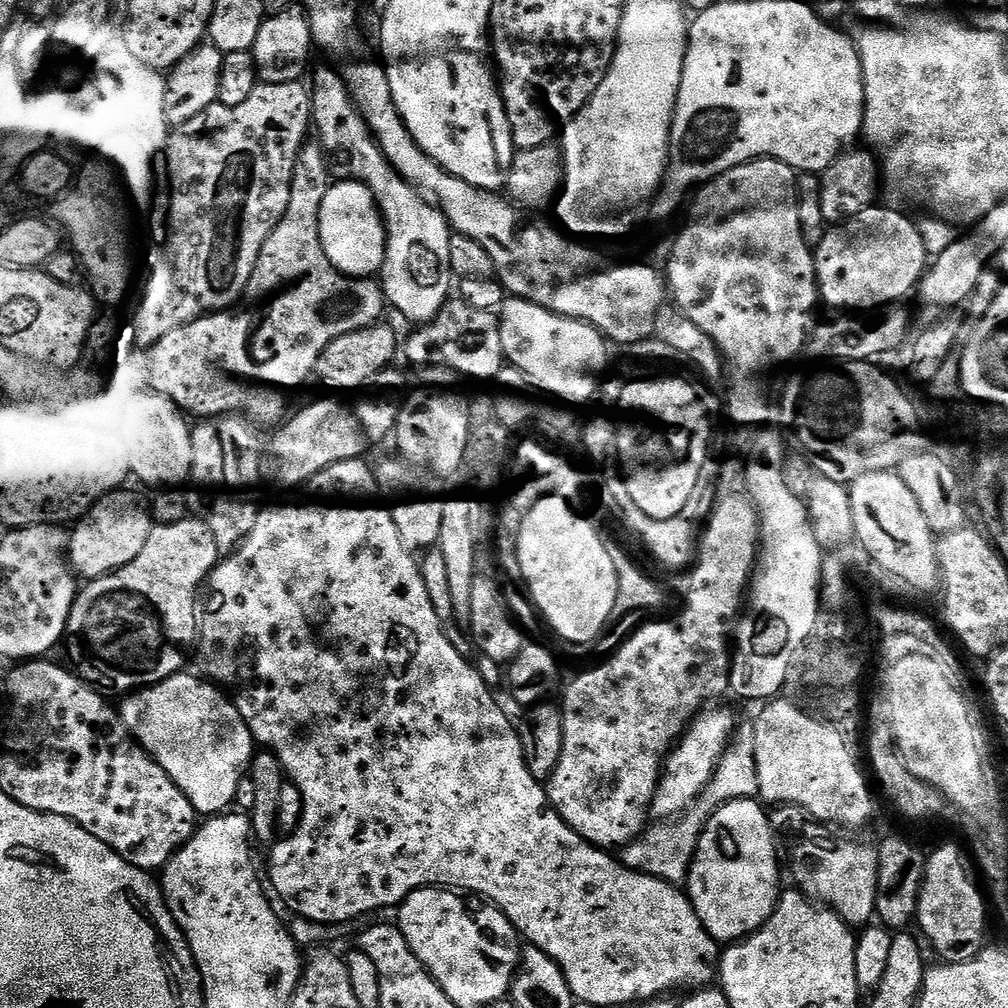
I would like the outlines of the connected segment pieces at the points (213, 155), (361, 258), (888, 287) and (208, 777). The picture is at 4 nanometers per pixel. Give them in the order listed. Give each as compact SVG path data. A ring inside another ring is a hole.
M291 80L277 84L261 82L256 85L254 94L250 94L250 98L246 98L246 102L241 102L239 106L214 103L206 110L202 110L202 114L198 114L198 118L194 118L188 124L179 125L178 130L173 131L176 133L168 140L168 180L172 183L172 205L169 203L166 208L168 233L163 241L162 247L164 249L161 250L160 257L153 262L152 269L148 272L148 281L144 284L144 293L140 296L140 305L136 308L136 316L131 317L136 335L136 348L154 346L154 342L166 338L166 334L170 334L170 330L178 330L178 326L188 324L201 313L211 314L231 309L235 305L232 303L235 300L237 303L248 291L248 283L254 274L258 258L262 254L262 246L266 242L266 238L270 238L270 234L276 229L282 216L286 214L286 208L290 206L294 170L300 163L300 149L309 139L308 128L310 132L313 124L312 94L309 85L307 83L304 85L304 82L300 80Z
M337 179L332 187L326 190L326 198L322 198L320 211L320 237L326 250L326 258L330 258L332 265L347 276L372 278L384 267L388 250L388 229L384 226L384 217L376 204L374 194L361 180Z
M873 206L862 210L856 216L853 216L851 220L845 220L835 226L829 227L825 231L822 242L815 245L814 255L816 257L816 281L820 287L820 299L822 301L823 307L828 308L840 308L836 310L843 310L848 314L856 314L861 310L875 310L878 308L883 308L889 304L894 304L903 301L903 296L908 296L917 291L920 279L924 277L926 269L930 264L930 257L926 246L922 242L922 234L918 230L916 221L912 219L911 216L905 216L902 212L895 212L894 209L887 206Z
M188 675L173 676L153 688L129 695L125 699L128 701L118 708L120 724L126 729L127 735L156 760L162 770L166 770L174 786L178 786L178 790L190 798L194 810L201 817L211 818L227 813L231 809L228 807L237 803L236 795L245 783L254 755L254 741L231 699L215 683L195 680Z

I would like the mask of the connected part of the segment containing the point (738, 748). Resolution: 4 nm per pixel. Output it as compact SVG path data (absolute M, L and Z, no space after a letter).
M744 721L737 727L736 735L732 743L728 745L710 786L702 792L695 802L687 809L683 816L676 821L649 827L639 840L635 840L621 849L619 861L625 868L633 872L646 873L648 876L657 877L668 884L677 886L687 881L688 872L692 860L696 856L696 850L700 836L708 825L710 817L723 805L732 800L753 799L759 795L757 790L758 776L756 755L754 754L754 738L756 737L755 725Z

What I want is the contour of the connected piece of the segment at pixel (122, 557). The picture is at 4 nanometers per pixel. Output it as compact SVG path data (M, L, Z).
M117 490L105 496L89 508L83 519L71 529L66 559L77 577L85 576L88 582L100 580L126 567L138 558L138 554L142 554L142 546L146 546L146 538L152 533L154 521L149 509L145 505L143 508L126 493Z

